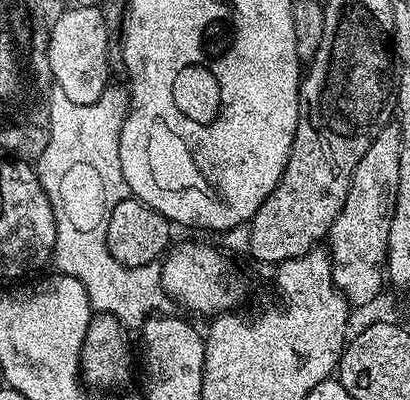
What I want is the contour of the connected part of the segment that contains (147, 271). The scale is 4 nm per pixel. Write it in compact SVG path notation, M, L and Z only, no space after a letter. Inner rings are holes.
M110 87L103 91L103 95L95 103L84 105L71 103L71 99L67 99L67 95L63 95L63 91L56 88L54 99L47 104L49 142L42 157L35 162L35 168L37 178L41 180L41 186L49 196L57 224L55 247L51 258L51 261L61 261L61 268L56 272L66 273L79 279L79 283L83 283L87 291L90 305L97 313L109 313L115 319L122 321L126 329L137 331L150 317L168 314L172 310L169 308L174 308L175 302L161 282L160 264L123 267L123 263L119 263L107 251L104 228L100 224L93 225L97 221L96 215L93 214L93 197L117 199L126 192L123 167L119 163L119 135L125 116L129 114L129 95L128 88Z

